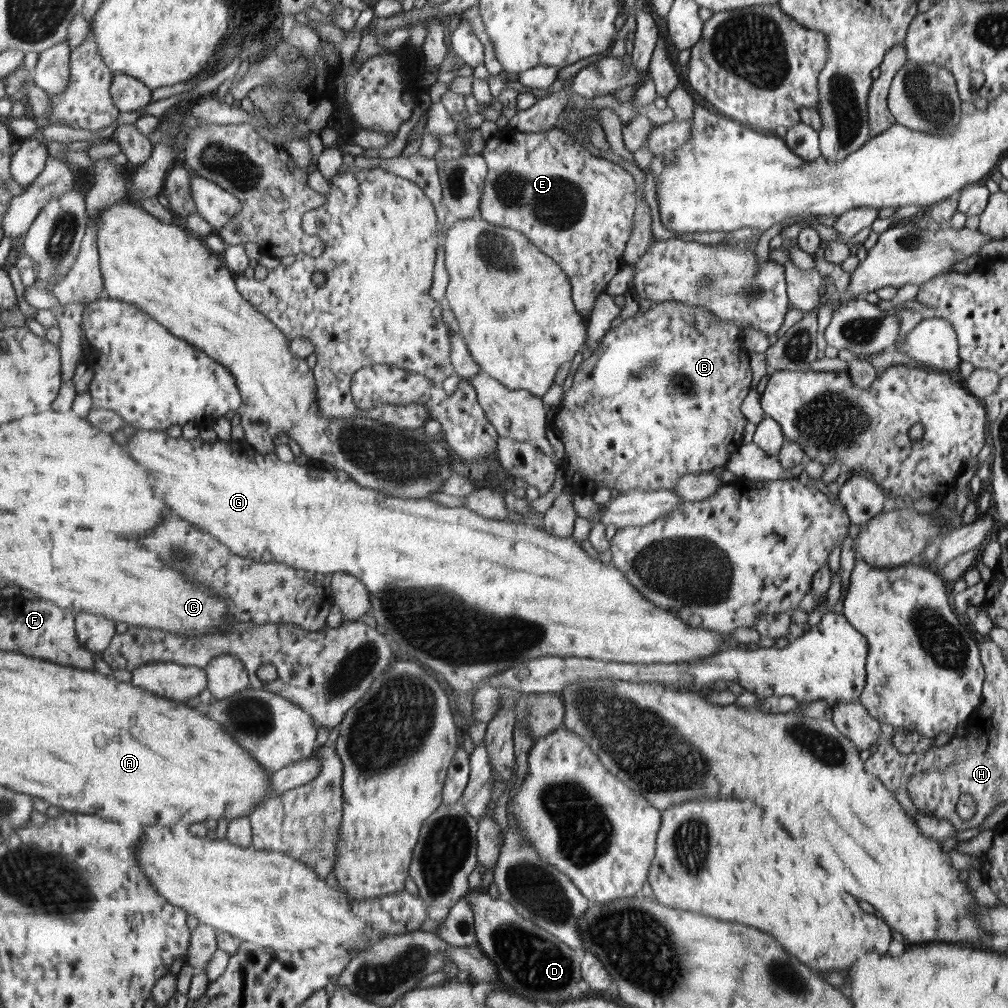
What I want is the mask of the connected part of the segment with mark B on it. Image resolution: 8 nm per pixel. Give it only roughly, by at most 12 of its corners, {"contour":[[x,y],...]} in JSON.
{"contour":[[653,303],[552,420],[574,493],[673,490],[742,444],[734,321]]}

